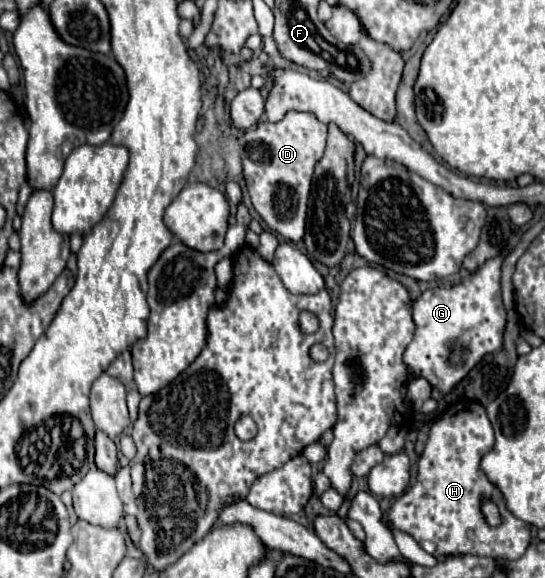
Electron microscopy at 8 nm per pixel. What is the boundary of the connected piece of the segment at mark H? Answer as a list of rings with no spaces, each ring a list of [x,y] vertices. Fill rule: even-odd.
[[[465,400],[453,404],[439,420],[433,422],[427,446],[419,458],[419,476],[411,490],[395,500],[383,520],[391,528],[411,534],[417,544],[435,558],[451,554],[477,554],[489,558],[521,558],[529,546],[529,526],[515,518],[507,508],[501,492],[479,470],[479,460],[495,444],[491,422],[479,402]],[[483,500],[497,504],[501,514],[499,526],[489,526],[483,514]]]

